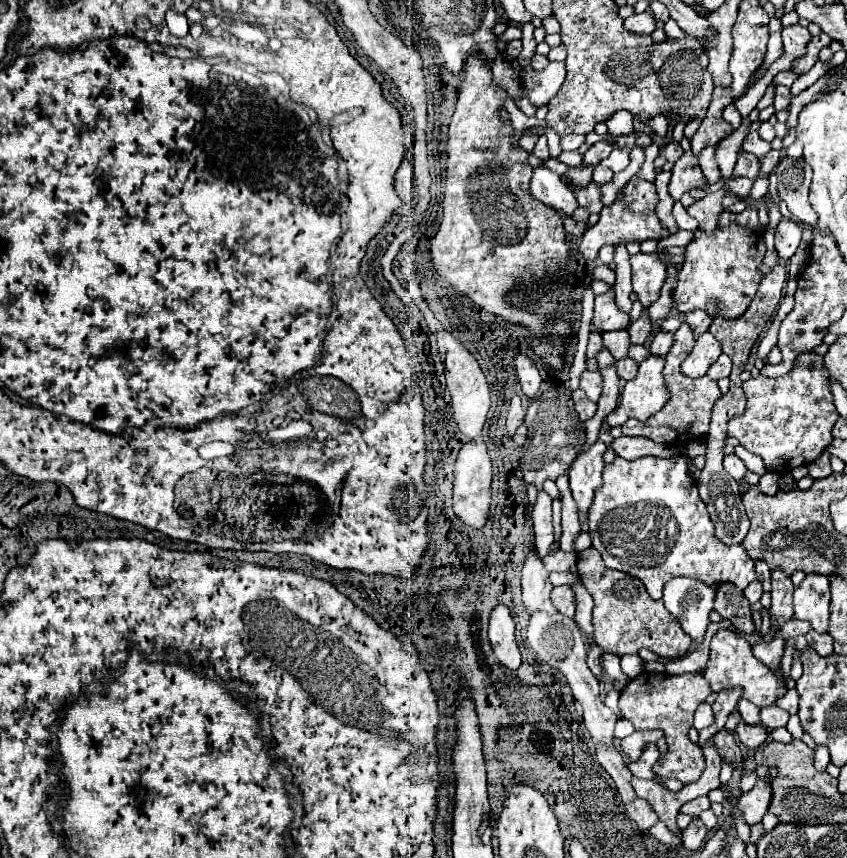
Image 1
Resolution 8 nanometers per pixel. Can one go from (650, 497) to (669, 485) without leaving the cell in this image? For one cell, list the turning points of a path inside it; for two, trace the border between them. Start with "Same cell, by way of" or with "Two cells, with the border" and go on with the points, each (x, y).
Same cell, by way of (662, 493)

